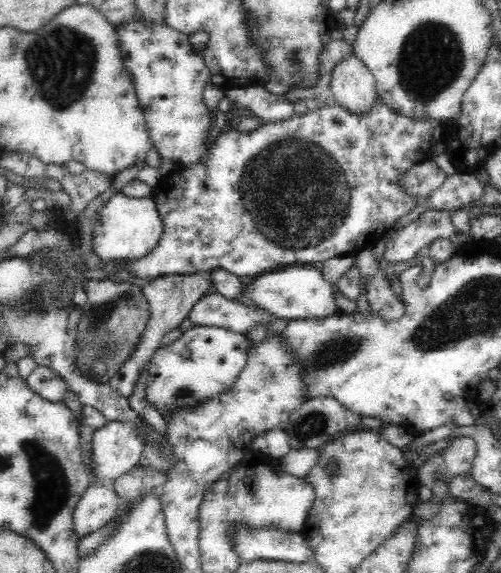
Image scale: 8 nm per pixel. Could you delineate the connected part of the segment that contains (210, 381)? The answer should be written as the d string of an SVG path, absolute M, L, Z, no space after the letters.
M197 326L188 329L170 346L158 349L150 358L145 398L165 419L170 411L191 407L205 398L223 394L234 386L248 361L251 341L246 335L224 327Z

